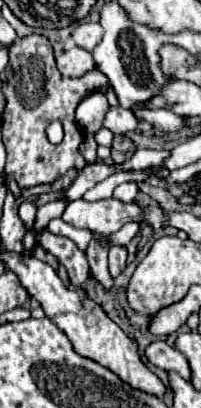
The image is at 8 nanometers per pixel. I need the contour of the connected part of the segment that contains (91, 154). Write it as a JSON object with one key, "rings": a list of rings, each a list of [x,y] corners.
{"rings":[[[86,134],[80,152],[84,154],[84,158],[86,158],[88,162],[94,162],[94,160],[96,160],[96,148],[98,148],[98,144],[96,144],[94,136],[92,136],[92,134]]]}

